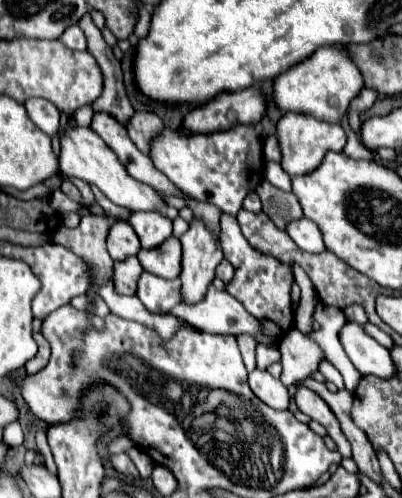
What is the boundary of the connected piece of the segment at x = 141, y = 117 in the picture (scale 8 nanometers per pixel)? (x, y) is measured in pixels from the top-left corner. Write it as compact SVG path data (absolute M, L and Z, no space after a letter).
M136 112L132 116L132 120L128 120L126 124L128 132L130 132L130 138L132 142L148 154L148 144L150 144L150 138L156 136L156 132L160 132L164 128L162 120L154 114L154 112Z

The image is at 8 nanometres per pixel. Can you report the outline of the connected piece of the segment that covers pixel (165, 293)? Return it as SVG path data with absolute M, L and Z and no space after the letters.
M142 272L138 280L138 292L136 296L140 302L156 314L168 314L176 304L182 302L180 296L180 280L164 280L160 276Z

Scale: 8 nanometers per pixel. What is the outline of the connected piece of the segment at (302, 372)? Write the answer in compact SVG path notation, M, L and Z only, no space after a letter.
M292 328L284 340L280 340L280 354L282 354L282 382L286 386L296 384L298 380L304 380L312 376L318 370L320 360L326 360L324 350L318 346L318 342L306 338L302 332Z

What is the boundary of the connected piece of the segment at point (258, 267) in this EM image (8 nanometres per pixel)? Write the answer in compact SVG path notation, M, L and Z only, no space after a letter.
M224 214L220 216L220 244L224 258L230 260L234 266L234 278L226 284L226 292L242 302L244 308L260 322L260 330L264 336L280 340L290 330L290 326L294 326L294 310L290 300L290 288L294 282L292 268L276 258L264 256L254 250L242 236L235 217Z

